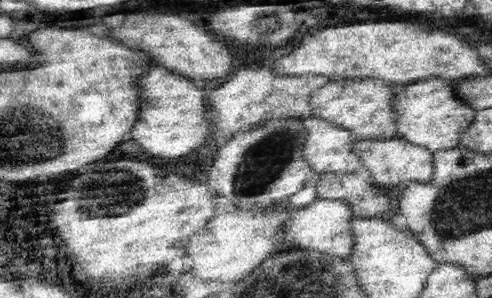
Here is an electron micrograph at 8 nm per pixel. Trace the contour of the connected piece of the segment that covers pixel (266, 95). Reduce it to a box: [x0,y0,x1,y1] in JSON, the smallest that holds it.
[208,66,332,156]

